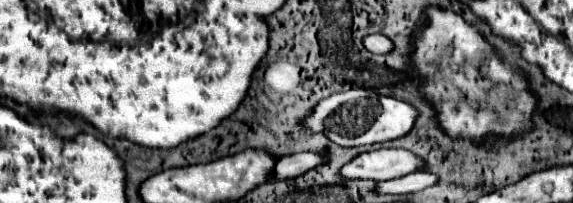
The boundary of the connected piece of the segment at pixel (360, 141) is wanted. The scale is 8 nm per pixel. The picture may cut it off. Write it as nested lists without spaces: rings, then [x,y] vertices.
[[[350,89],[318,101],[312,113],[300,121],[300,125],[304,127],[304,131],[312,133],[324,131],[324,135],[340,147],[362,147],[406,135],[414,127],[416,117],[418,113],[410,103],[398,101],[394,97],[380,97],[374,91],[366,89]]]

